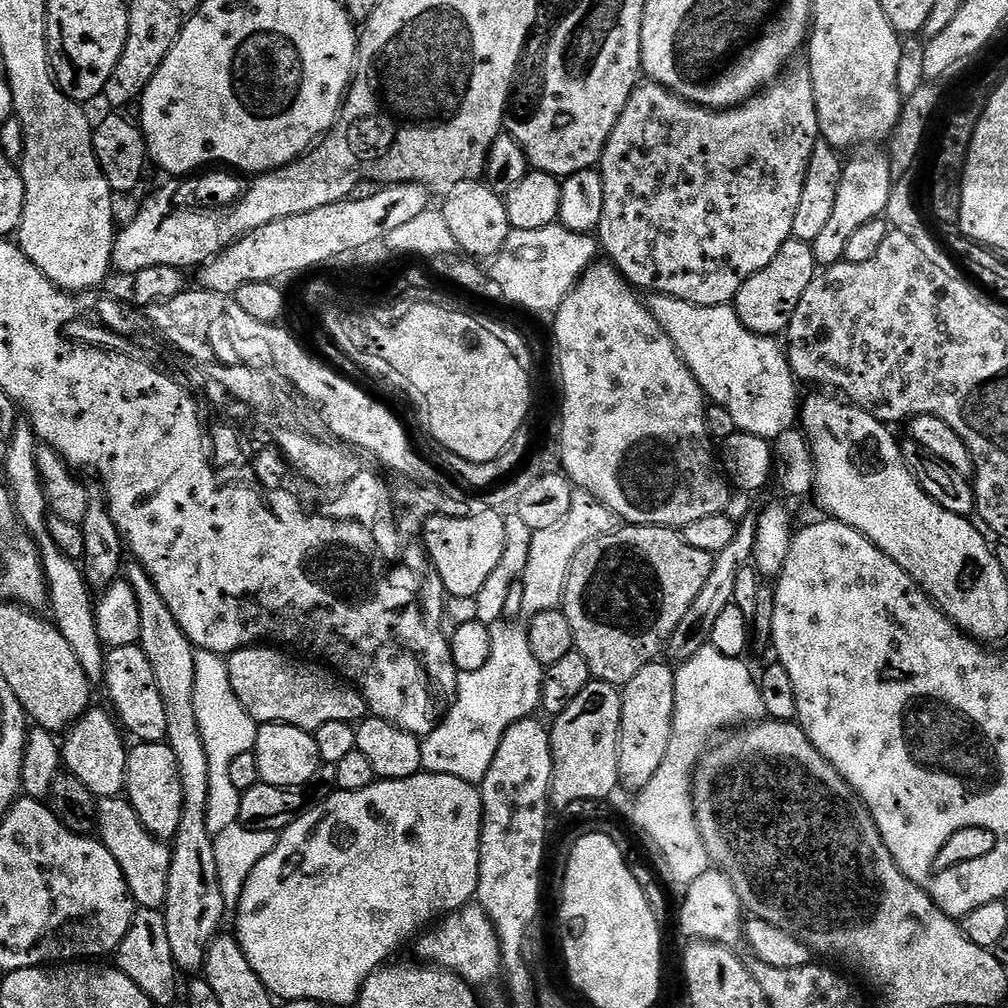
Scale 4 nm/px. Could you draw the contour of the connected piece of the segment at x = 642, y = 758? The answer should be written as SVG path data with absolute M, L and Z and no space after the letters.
M652 660L635 669L628 685L623 685L622 695L622 747L620 762L622 780L625 785L636 784L636 780L648 780L652 776L652 768L656 768L656 754L664 754L664 744L668 744L668 712L672 712L672 699L676 689L676 674L673 665L663 664L660 660Z

